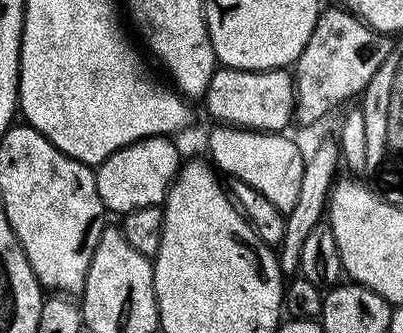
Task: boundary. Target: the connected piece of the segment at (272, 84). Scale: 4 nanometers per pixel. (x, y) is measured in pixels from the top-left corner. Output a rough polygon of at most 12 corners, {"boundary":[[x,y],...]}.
{"boundary":[[217,67],[213,121],[279,132],[294,120],[288,70]]}

